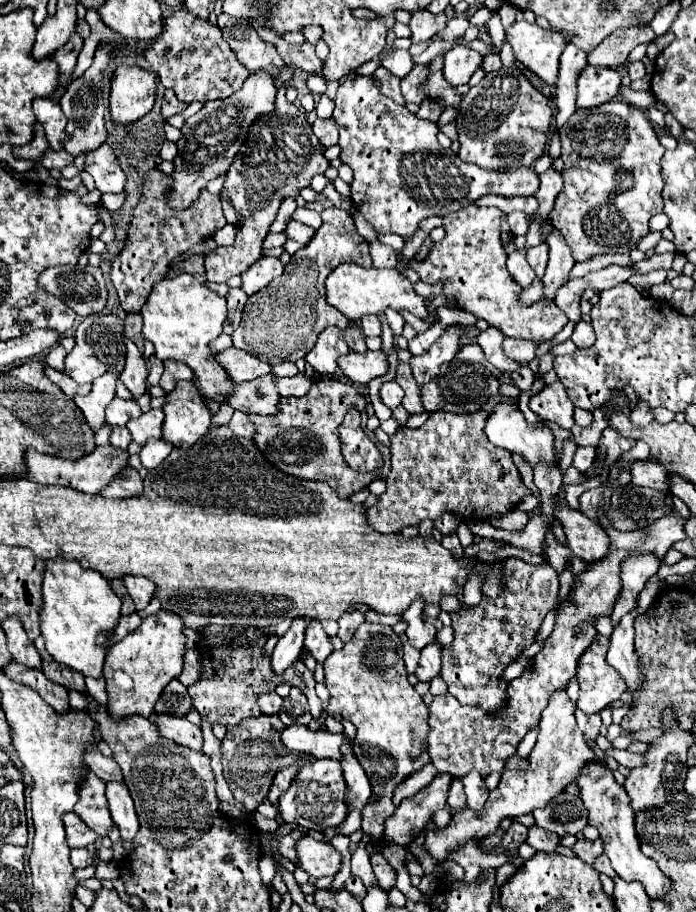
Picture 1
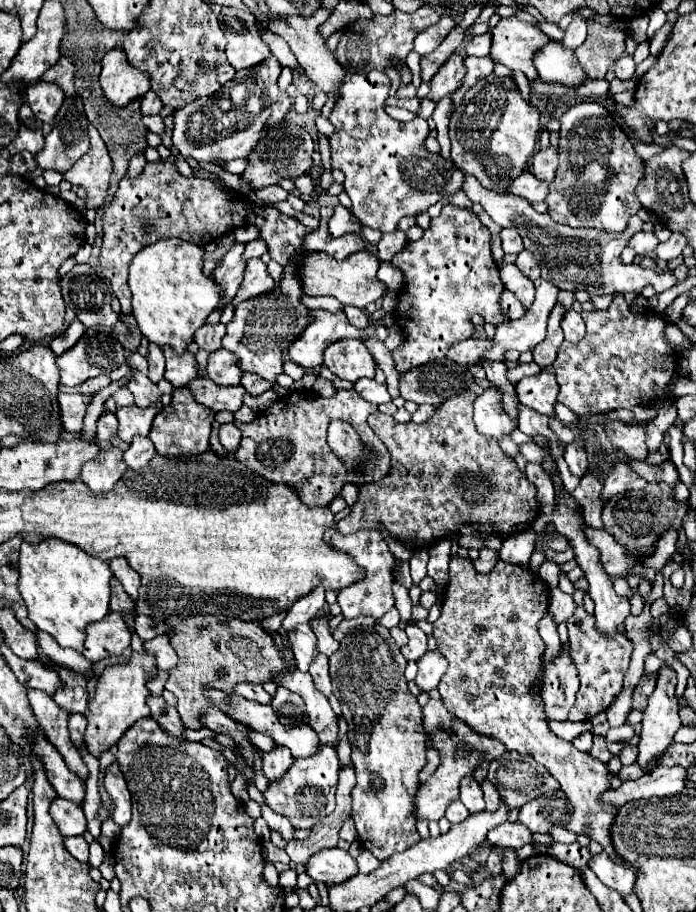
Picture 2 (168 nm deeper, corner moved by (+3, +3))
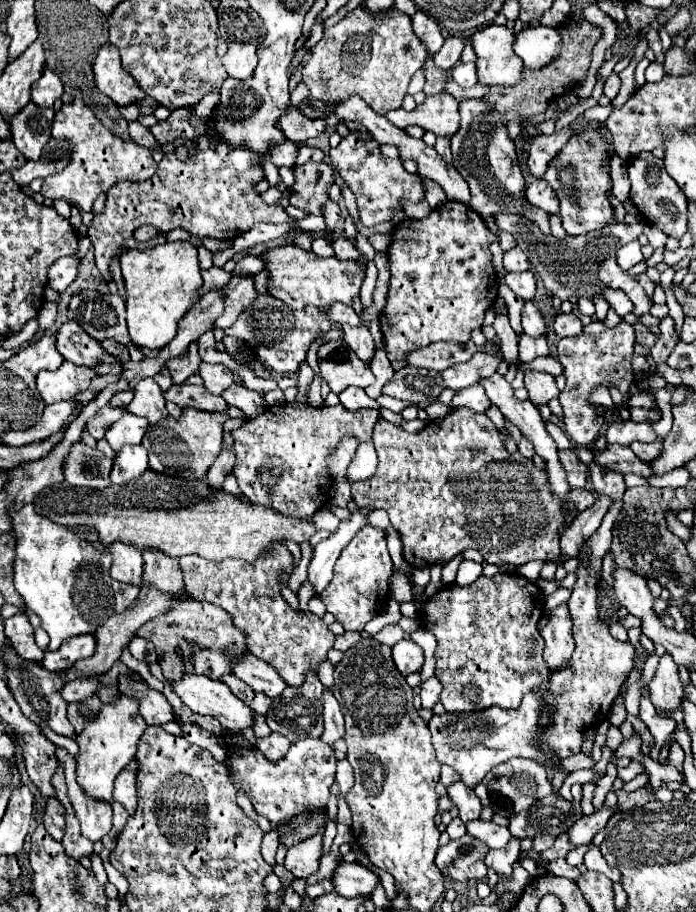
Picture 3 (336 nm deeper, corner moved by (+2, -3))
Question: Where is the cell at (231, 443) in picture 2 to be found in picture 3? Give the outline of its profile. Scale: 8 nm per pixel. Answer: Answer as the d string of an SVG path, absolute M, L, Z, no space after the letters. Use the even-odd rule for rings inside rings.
M223 447L219 457L215 459L215 463L211 465L209 473L207 473L207 481L209 481L209 487L221 487L223 485L223 479L225 475L233 469L233 463L235 463L235 451L233 447Z

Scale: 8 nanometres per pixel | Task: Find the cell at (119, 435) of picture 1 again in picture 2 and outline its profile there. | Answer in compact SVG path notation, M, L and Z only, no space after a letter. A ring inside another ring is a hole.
M104 413L104 415L100 415L100 419L98 419L98 431L96 431L96 435L100 437L100 439L110 439L112 435L116 435L116 427L118 427L118 419L116 419L116 415L114 413Z

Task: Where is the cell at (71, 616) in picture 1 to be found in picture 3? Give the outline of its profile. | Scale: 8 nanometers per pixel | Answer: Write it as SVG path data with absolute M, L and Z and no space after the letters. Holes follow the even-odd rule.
M25 505L21 511L13 513L11 509L11 515L13 515L13 531L15 531L15 537L17 537L17 547L15 547L15 589L19 591L19 595L25 599L27 607L31 611L35 611L41 619L41 627L47 631L49 635L49 651L57 651L61 647L63 641L71 639L71 637L77 637L77 635L85 635L85 633L95 633L97 627L101 627L109 615L113 615L113 589L111 589L111 577L109 577L109 565L111 565L111 557L107 553L97 553L97 549L93 547L93 539L91 537L85 537L85 533L75 533L73 529L67 529L67 527L61 527L57 523L53 523L51 519L39 515L33 505Z

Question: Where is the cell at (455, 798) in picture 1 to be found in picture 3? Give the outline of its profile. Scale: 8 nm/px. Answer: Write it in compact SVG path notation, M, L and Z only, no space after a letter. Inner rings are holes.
M455 817L455 819L447 825L447 833L449 833L449 837L451 837L451 839L459 839L459 837L463 837L463 835L467 833L465 823L463 823L459 817Z

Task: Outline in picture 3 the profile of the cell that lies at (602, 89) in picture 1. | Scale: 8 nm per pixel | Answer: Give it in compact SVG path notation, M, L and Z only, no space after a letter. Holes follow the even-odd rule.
M529 27L517 33L517 41L513 47L527 69L539 71L561 57L563 37L553 27Z

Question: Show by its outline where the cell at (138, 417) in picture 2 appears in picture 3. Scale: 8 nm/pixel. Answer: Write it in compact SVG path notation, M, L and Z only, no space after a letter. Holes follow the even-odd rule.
M125 413L113 427L109 427L105 439L113 451L121 451L123 445L139 445L147 427L149 421L145 417Z

